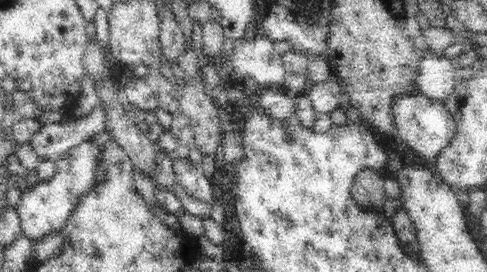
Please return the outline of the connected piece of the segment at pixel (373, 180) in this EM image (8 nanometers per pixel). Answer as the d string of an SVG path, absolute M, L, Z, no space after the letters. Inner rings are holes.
M361 170L353 179L351 197L363 209L380 211L388 198L384 193L384 178L376 170Z

